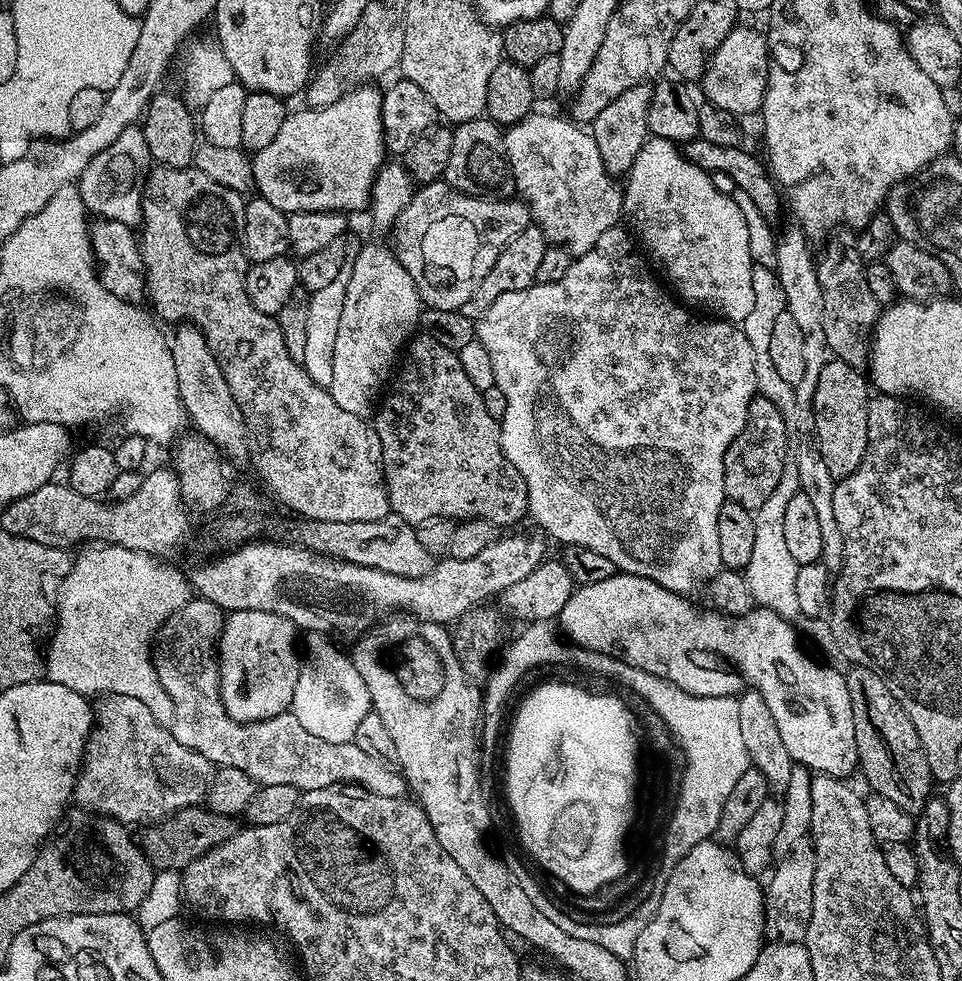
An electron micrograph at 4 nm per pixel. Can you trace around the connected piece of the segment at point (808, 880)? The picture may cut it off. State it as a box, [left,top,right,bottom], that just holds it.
[763,842,816,944]

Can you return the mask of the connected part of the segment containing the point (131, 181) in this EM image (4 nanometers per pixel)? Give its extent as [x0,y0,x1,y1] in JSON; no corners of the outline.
[78,126,154,225]

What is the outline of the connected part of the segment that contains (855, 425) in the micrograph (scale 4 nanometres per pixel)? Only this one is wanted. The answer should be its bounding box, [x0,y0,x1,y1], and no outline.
[812,358,870,477]

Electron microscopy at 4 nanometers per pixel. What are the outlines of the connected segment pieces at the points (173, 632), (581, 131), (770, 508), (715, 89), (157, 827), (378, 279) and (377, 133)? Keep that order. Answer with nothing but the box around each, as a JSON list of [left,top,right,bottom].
[[151,598,406,797],[504,110,624,257],[742,458,800,622],[703,26,769,118],[138,807,238,873],[330,243,422,418],[251,86,386,214]]

